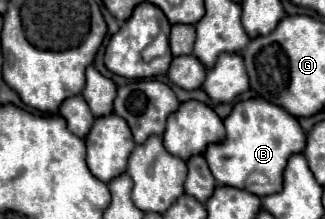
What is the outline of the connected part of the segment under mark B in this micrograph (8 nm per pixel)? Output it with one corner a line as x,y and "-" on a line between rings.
250,98
234,106
232,114
224,120
224,126
226,140
220,144
210,144
204,152
216,182
220,186
234,186
252,192
260,198
272,192
280,192
286,160
292,154
302,152
306,144
306,134
300,128
298,120
288,116
284,108
276,108
276,104
268,104
260,98

